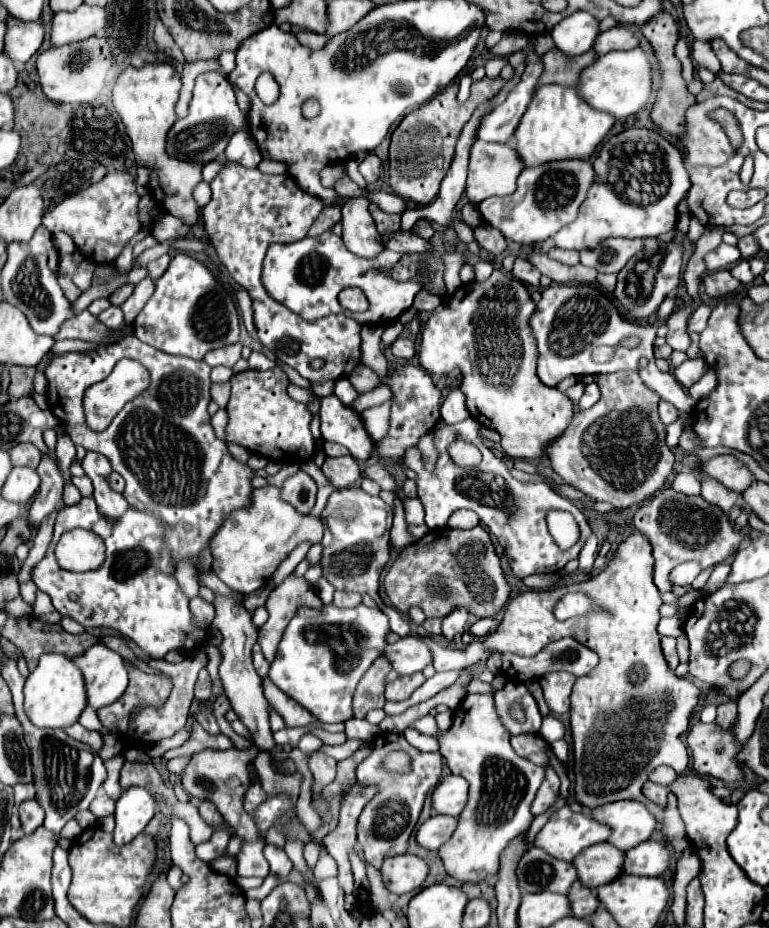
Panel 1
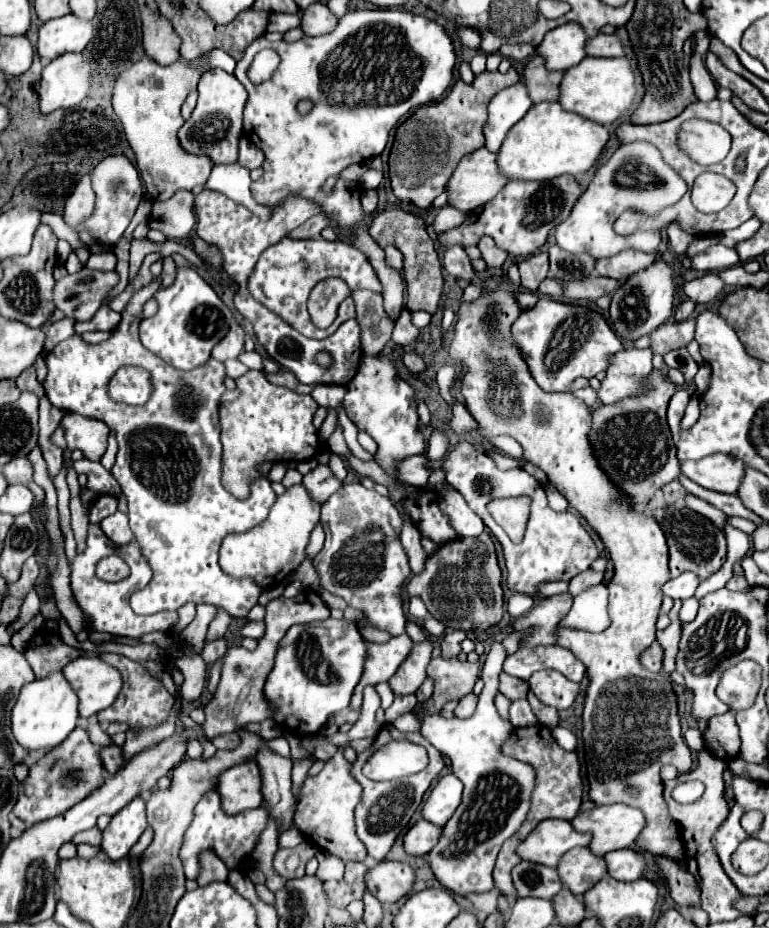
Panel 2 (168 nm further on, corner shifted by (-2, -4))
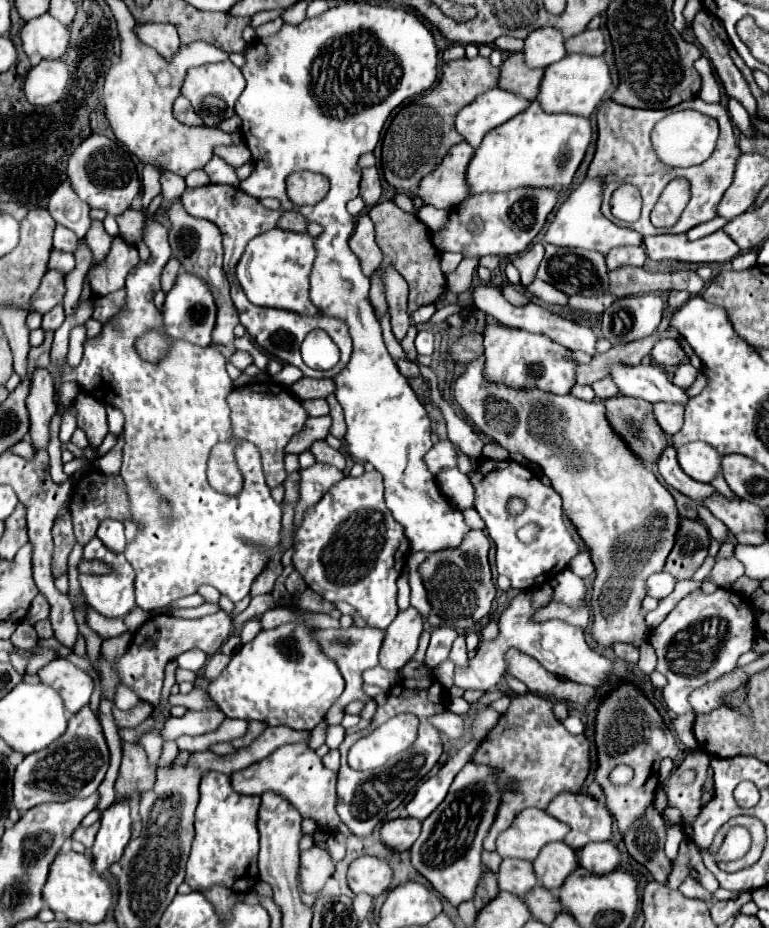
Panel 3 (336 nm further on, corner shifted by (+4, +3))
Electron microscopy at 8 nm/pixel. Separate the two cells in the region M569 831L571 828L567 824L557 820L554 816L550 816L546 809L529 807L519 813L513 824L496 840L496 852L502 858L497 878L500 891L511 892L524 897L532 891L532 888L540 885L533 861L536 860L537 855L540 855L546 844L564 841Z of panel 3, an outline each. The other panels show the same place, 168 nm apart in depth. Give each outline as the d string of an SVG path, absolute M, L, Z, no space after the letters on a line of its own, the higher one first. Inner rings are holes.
M526 808L496 840L496 852L504 858L534 861L546 844L564 841L571 828L550 816L546 809Z
M515 858L502 859L497 881L500 891L511 892L521 897L528 895L532 888L540 885L533 861Z

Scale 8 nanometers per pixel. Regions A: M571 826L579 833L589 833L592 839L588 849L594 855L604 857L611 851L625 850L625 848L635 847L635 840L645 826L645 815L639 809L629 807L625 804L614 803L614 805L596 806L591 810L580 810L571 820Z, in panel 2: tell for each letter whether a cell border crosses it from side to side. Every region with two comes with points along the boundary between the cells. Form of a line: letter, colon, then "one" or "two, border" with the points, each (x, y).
A: one

